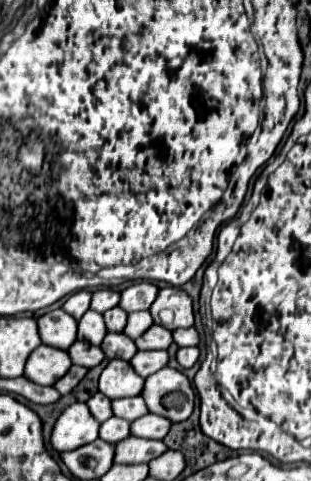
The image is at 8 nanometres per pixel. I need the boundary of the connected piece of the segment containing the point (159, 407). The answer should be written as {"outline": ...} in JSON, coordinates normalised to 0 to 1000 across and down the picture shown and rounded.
{"outline":[[[518,767],[466,788],[460,830],[486,859],[524,863],[556,879],[595,875],[627,850],[627,809],[569,767]]]}

